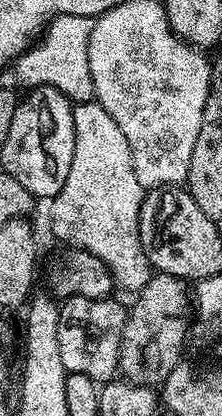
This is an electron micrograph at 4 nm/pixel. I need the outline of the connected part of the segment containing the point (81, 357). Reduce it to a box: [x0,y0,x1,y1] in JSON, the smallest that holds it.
[58,294,128,384]

